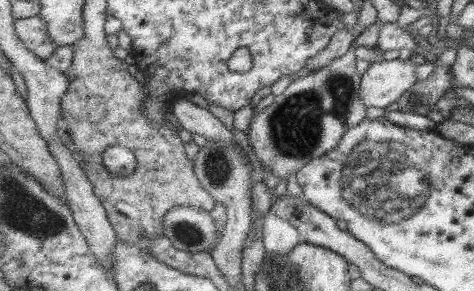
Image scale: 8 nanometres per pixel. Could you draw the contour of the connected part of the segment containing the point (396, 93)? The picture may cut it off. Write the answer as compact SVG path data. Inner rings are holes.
M409 58L371 63L360 76L358 96L362 106L385 109L395 103L417 82L416 65Z

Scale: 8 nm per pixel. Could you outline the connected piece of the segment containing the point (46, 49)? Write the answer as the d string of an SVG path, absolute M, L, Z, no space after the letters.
M40 15L28 19L16 19L16 32L19 38L40 59L49 59L59 44L49 38L49 24Z

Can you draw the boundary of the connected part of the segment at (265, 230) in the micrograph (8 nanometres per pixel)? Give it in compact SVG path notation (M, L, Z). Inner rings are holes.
M264 209L261 226L264 254L267 256L283 256L294 248L301 240L296 228L287 220L277 218L271 210Z

